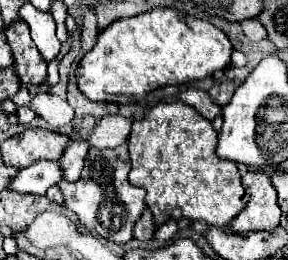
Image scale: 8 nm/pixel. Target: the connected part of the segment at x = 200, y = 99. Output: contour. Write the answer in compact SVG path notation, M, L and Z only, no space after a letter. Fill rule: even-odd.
M186 89L184 93L180 93L180 99L184 103L192 105L202 117L206 117L210 121L222 113L222 105L214 103L212 97L208 95L208 91L204 91L204 89Z

